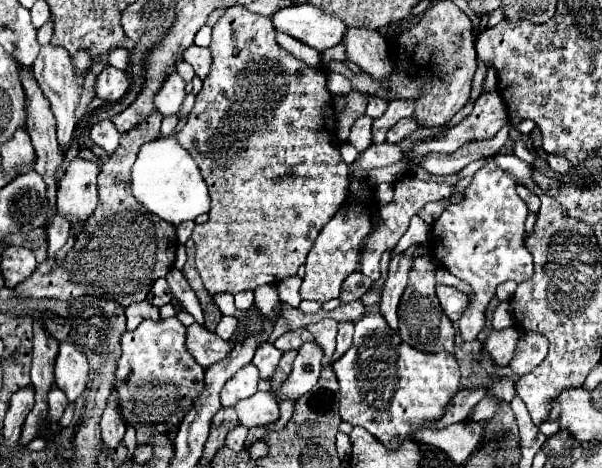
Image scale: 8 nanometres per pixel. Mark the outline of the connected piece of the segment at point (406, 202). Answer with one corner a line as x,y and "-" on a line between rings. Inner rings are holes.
403,175
403,178
399,178
395,182
395,198
393,202
389,202
387,206
383,206
379,210
379,216
381,216
381,222
373,232
371,236
367,238
365,242
365,248
361,252
361,272
365,276
369,276
373,282
379,280
381,276
381,256
385,250
391,250
395,248
395,244
399,242
399,238
405,234
407,226
409,226
409,220
411,216
415,216
427,202
435,202
435,200
441,200
441,198
449,198
453,192
455,192
455,186
449,186
449,184
441,184
441,182
419,180
412,175

